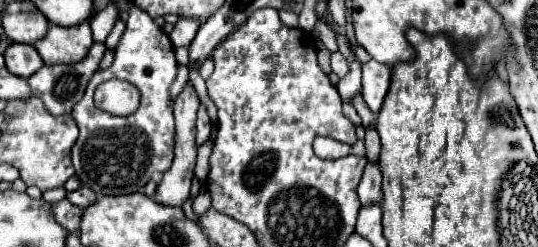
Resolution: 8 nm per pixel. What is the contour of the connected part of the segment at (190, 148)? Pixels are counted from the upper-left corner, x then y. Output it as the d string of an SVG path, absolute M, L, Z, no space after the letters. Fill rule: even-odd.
M187 84L185 90L181 92L181 98L177 98L173 114L175 114L175 158L173 166L163 174L157 192L155 192L155 202L165 204L165 206L181 206L185 198L189 198L189 188L191 188L191 178L193 178L193 168L195 168L195 156L197 156L197 142L195 142L195 120L197 120L197 106L199 98L197 92Z

